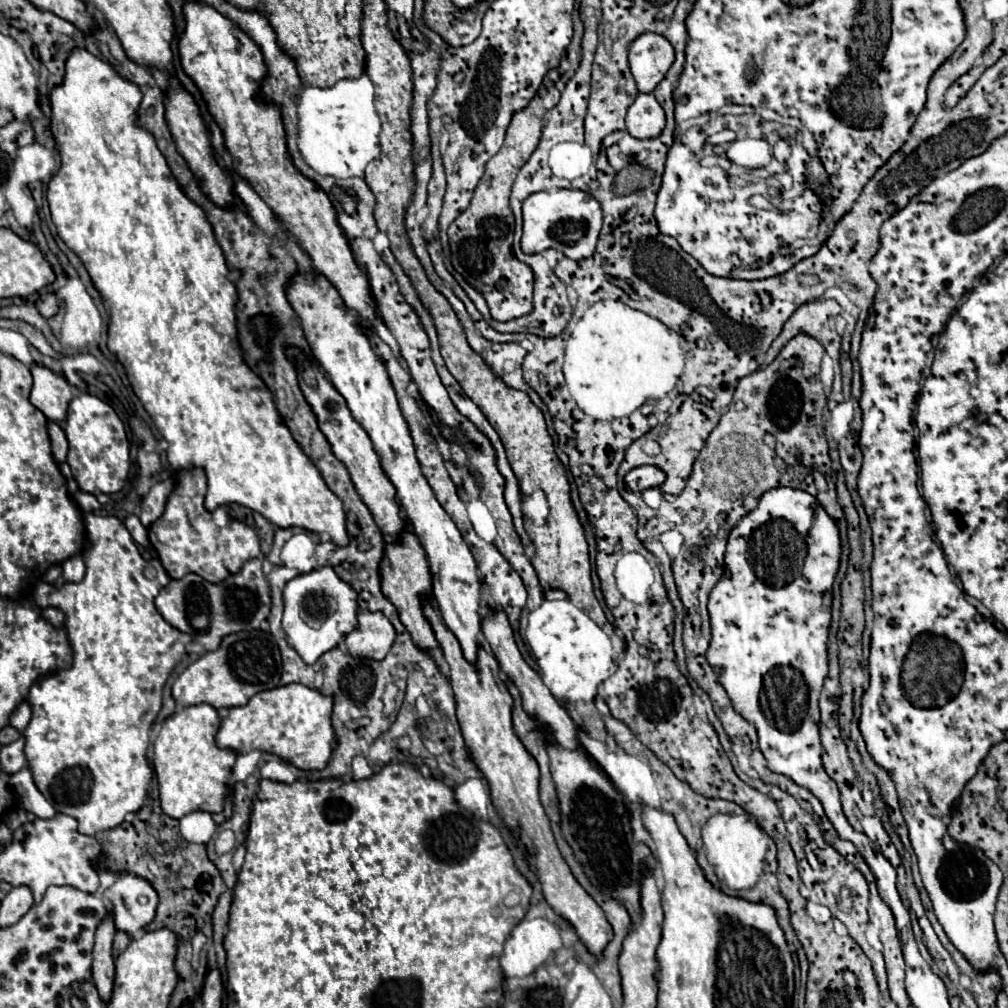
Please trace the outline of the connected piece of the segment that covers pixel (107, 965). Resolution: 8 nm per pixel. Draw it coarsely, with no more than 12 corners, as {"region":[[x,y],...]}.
{"region":[[112,920],[96,930],[92,982],[104,1002],[112,998]]}

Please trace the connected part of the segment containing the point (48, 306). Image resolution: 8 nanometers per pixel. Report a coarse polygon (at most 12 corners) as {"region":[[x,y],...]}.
{"region":[[42,294],[36,302],[44,318],[58,314],[58,298]]}

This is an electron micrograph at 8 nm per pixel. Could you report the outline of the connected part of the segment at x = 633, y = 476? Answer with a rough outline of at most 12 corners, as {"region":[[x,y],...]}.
{"region":[[640,466],[626,474],[632,492],[658,488],[666,474],[658,466]]}

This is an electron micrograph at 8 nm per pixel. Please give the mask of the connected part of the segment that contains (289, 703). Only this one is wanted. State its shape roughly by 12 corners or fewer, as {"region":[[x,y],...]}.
{"region":[[304,684],[230,708],[220,748],[300,770],[332,758],[332,696]]}

